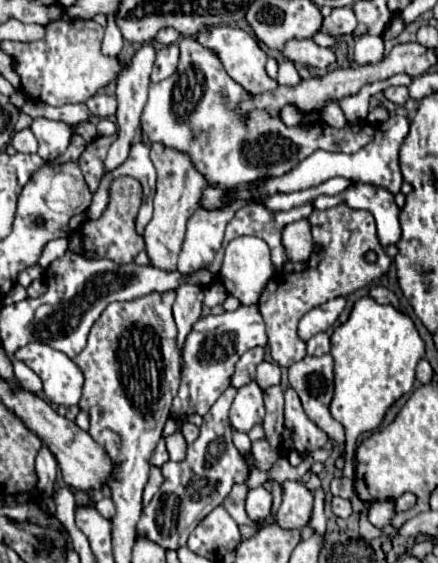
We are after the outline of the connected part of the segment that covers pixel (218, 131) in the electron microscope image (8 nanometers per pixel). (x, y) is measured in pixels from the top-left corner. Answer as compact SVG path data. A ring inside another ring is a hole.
M181 37L179 49L181 59L177 73L149 85L149 99L141 115L141 131L151 141L189 153L195 167L211 185L225 189L251 185L287 173L317 149L357 153L373 139L375 127L367 121L349 123L343 129L333 129L319 121L313 123L311 129L301 129L285 127L279 117L271 117L265 111L251 111L247 119L241 119L235 115L235 107L251 95L225 73L217 53L205 49L195 37Z

